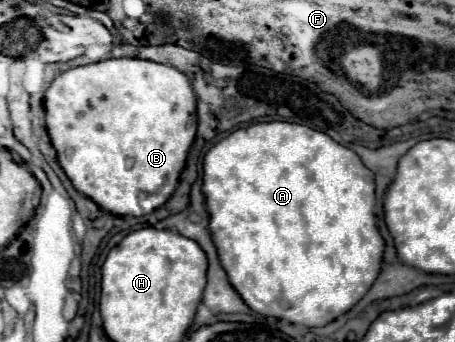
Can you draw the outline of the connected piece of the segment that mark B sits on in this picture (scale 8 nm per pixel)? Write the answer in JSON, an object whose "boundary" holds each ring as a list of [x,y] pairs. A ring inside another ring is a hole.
{"boundary":[[[112,58],[112,60],[102,60],[102,62],[94,62],[94,64],[86,64],[86,66],[76,66],[76,68],[70,68],[54,78],[54,82],[50,84],[50,88],[46,92],[44,106],[46,106],[46,130],[50,134],[52,146],[58,152],[58,162],[60,162],[62,170],[70,178],[72,186],[78,192],[92,198],[100,208],[108,210],[114,216],[144,216],[144,214],[150,214],[156,208],[160,208],[172,196],[172,192],[178,184],[180,172],[184,170],[186,156],[188,156],[188,150],[194,142],[196,126],[198,126],[196,96],[192,92],[190,80],[180,70],[176,70],[174,66],[166,66],[166,64],[158,64],[158,62],[150,62],[150,60],[140,60],[140,58],[118,58],[118,60]]]}

